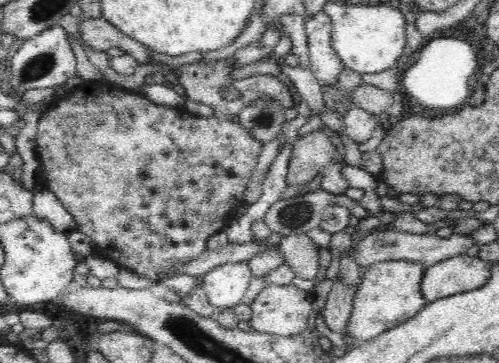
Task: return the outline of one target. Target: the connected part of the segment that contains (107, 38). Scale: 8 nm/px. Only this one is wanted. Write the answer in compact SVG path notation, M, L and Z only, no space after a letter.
M104 17L97 19L81 19L79 23L80 42L85 48L96 51L107 51L118 48L126 54L134 56L140 64L152 64L152 49L140 41L120 32Z

